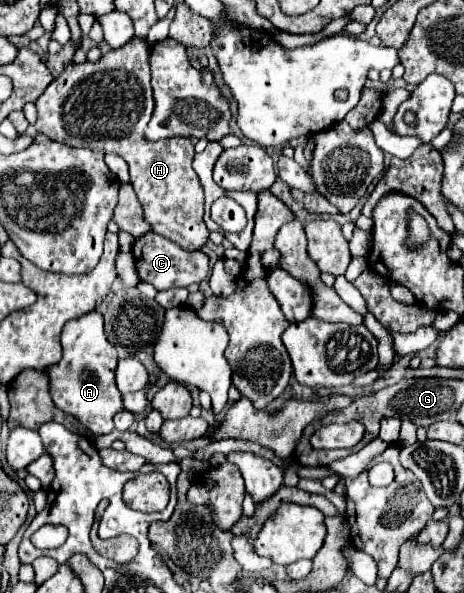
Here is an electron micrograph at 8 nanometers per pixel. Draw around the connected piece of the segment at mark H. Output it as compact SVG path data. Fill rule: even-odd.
M134 36L128 44L108 50L96 62L66 64L62 74L38 98L38 120L34 128L50 140L84 146L94 152L112 152L126 160L130 182L140 200L144 220L152 230L176 242L184 250L200 250L208 240L204 216L204 192L192 168L194 146L188 138L173 137L150 142L144 136L154 112L150 66L150 44ZM182 204L196 204L184 208Z

